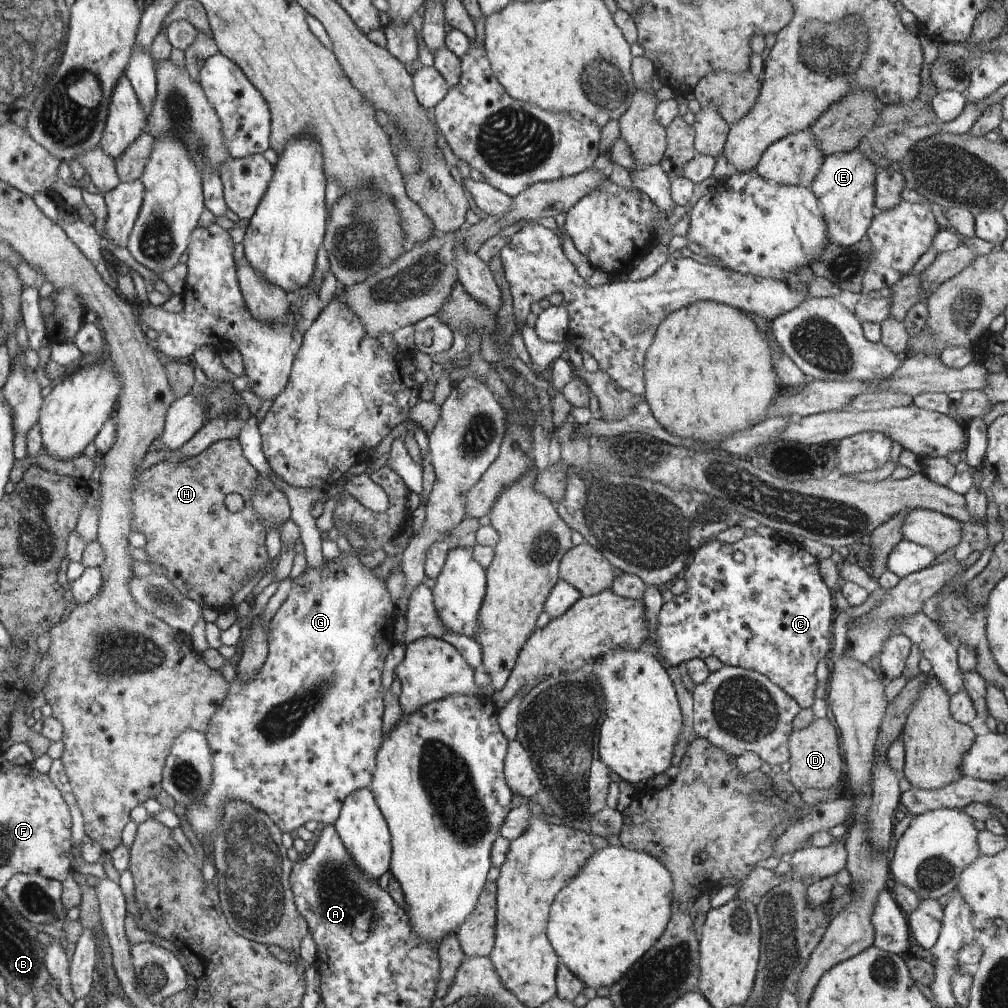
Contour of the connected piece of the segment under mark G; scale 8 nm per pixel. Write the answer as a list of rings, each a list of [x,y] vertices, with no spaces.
[[[342,553],[342,554],[341,554],[341,557],[340,557],[340,558],[336,558],[336,560],[328,560],[328,559],[325,559],[325,561],[326,561],[326,565],[325,565],[325,566],[324,566],[324,568],[322,568],[322,570],[320,570],[320,569],[317,569],[317,568],[316,568],[316,570],[314,570],[314,568],[310,568],[310,567],[308,567],[308,568],[306,568],[306,572],[304,572],[304,574],[302,574],[302,576],[300,576],[300,578],[296,578],[296,580],[294,580],[294,582],[292,582],[292,590],[290,590],[290,594],[288,594],[288,596],[286,596],[286,600],[284,600],[284,602],[282,602],[282,604],[280,604],[280,606],[279,606],[279,607],[278,607],[278,610],[277,610],[277,611],[276,611],[276,614],[274,614],[274,616],[273,616],[273,617],[272,617],[272,620],[271,620],[271,622],[270,622],[270,624],[269,624],[269,633],[268,633],[268,634],[267,634],[267,635],[268,635],[268,640],[267,640],[267,641],[268,641],[268,652],[267,652],[267,657],[266,657],[266,660],[265,660],[265,661],[264,661],[264,666],[262,666],[262,668],[260,668],[260,672],[258,672],[258,674],[256,674],[256,678],[254,678],[254,680],[252,680],[252,682],[240,682],[240,680],[238,680],[238,678],[236,678],[236,677],[235,677],[235,678],[234,678],[234,680],[232,680],[232,682],[230,682],[230,683],[229,683],[229,684],[230,684],[230,685],[231,685],[231,694],[230,694],[230,695],[228,695],[228,700],[227,700],[227,702],[226,702],[226,703],[224,703],[224,706],[223,706],[223,707],[222,707],[222,708],[220,708],[220,710],[219,710],[219,711],[218,711],[218,712],[216,712],[216,716],[215,716],[215,718],[214,718],[214,719],[212,719],[212,720],[211,720],[211,724],[210,724],[210,726],[209,726],[209,727],[208,727],[208,741],[210,741],[210,742],[211,742],[211,752],[212,752],[212,754],[214,754],[214,774],[213,774],[213,776],[214,776],[214,778],[213,778],[213,783],[212,783],[212,786],[211,786],[211,791],[210,791],[210,792],[208,792],[208,796],[207,796],[207,798],[206,798],[206,799],[204,799],[204,802],[203,802],[203,803],[202,803],[202,804],[196,804],[196,808],[192,808],[192,806],[190,806],[190,808],[186,808],[186,818],[188,818],[188,822],[190,822],[190,824],[191,824],[191,825],[192,825],[192,832],[194,832],[194,834],[196,834],[196,836],[198,836],[198,837],[197,837],[197,838],[198,838],[198,839],[199,839],[199,838],[203,838],[203,839],[204,839],[204,838],[210,838],[210,836],[211,836],[211,837],[213,837],[213,838],[214,838],[214,834],[215,834],[215,832],[216,832],[216,831],[218,831],[218,830],[219,830],[219,827],[220,827],[220,826],[221,826],[221,818],[222,818],[222,816],[223,816],[223,811],[224,811],[224,804],[227,804],[227,803],[228,803],[228,800],[246,800],[246,801],[247,801],[247,802],[248,802],[248,804],[254,804],[254,805],[255,805],[255,806],[256,806],[256,808],[258,808],[258,809],[260,809],[260,810],[262,810],[262,812],[265,812],[265,813],[267,813],[267,814],[268,814],[268,816],[270,816],[270,817],[271,817],[271,819],[272,819],[272,820],[273,820],[273,821],[275,821],[275,823],[276,823],[276,824],[277,824],[277,825],[279,825],[279,828],[280,828],[280,829],[283,829],[283,830],[284,830],[284,832],[289,832],[289,833],[291,833],[291,832],[292,832],[292,831],[296,831],[296,830],[298,830],[298,828],[300,828],[300,826],[304,826],[304,824],[306,824],[306,822],[308,822],[308,820],[316,820],[316,821],[317,821],[317,822],[318,822],[318,823],[321,823],[321,822],[322,822],[322,823],[324,823],[324,824],[327,824],[327,825],[328,825],[328,824],[332,824],[332,825],[334,825],[334,824],[335,824],[335,823],[336,823],[336,822],[338,822],[338,820],[339,820],[339,815],[340,815],[340,814],[342,814],[342,813],[341,813],[341,812],[340,812],[340,808],[343,808],[343,803],[344,803],[344,802],[346,802],[346,800],[347,800],[347,797],[348,797],[348,796],[350,796],[350,795],[351,795],[351,794],[352,794],[352,792],[356,792],[356,791],[359,791],[359,790],[360,790],[360,789],[362,789],[362,788],[369,788],[369,787],[370,787],[370,786],[371,786],[371,784],[370,784],[370,782],[372,782],[372,779],[373,779],[373,778],[374,778],[374,774],[375,774],[375,770],[376,770],[376,756],[377,756],[377,754],[378,754],[378,750],[380,750],[380,744],[382,744],[382,740],[383,740],[383,738],[384,738],[384,736],[383,736],[383,734],[382,734],[382,727],[383,727],[383,716],[384,716],[384,699],[383,699],[383,698],[384,698],[384,688],[382,688],[382,684],[380,684],[380,676],[382,676],[382,668],[384,668],[384,660],[386,660],[386,654],[388,654],[388,652],[390,652],[390,648],[392,648],[392,642],[390,642],[390,640],[392,640],[392,630],[394,630],[394,618],[396,618],[396,608],[394,608],[394,606],[392,606],[392,600],[390,600],[390,594],[388,594],[388,590],[386,590],[386,586],[384,586],[384,582],[380,582],[380,580],[378,580],[378,578],[376,578],[376,576],[374,576],[374,574],[372,574],[372,570],[370,570],[370,568],[376,568],[376,566],[375,566],[375,567],[368,567],[368,566],[365,566],[365,565],[363,565],[363,563],[362,563],[362,562],[361,562],[361,561],[360,561],[360,557],[359,557],[359,556],[358,556],[358,555],[359,555],[359,554],[357,554],[357,555],[354,555],[354,554],[352,554],[352,553],[351,553],[351,554],[344,554],[344,553]]]

